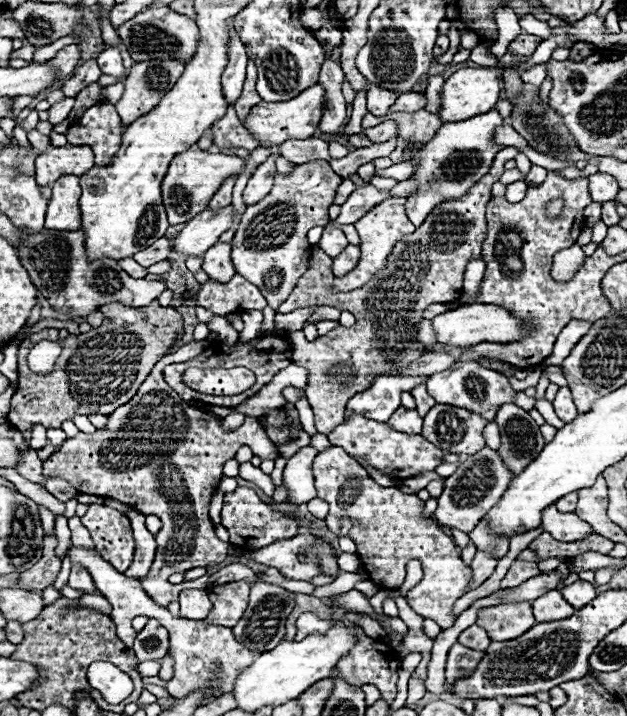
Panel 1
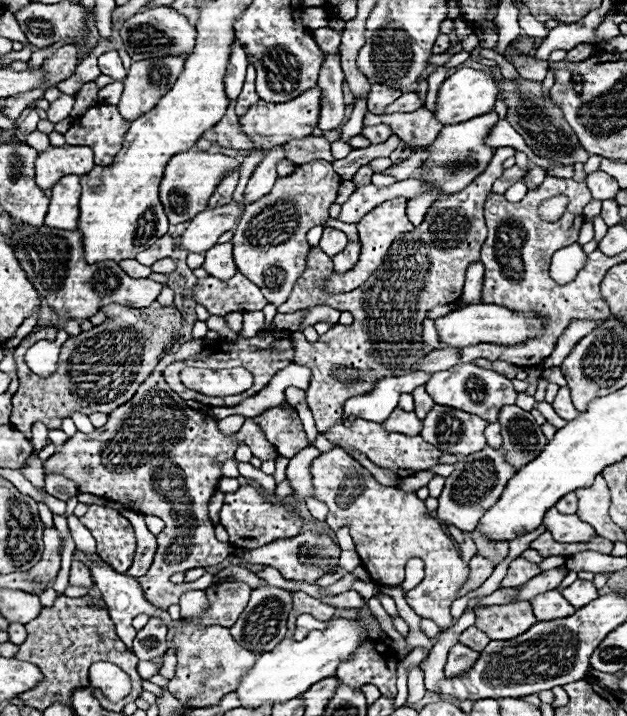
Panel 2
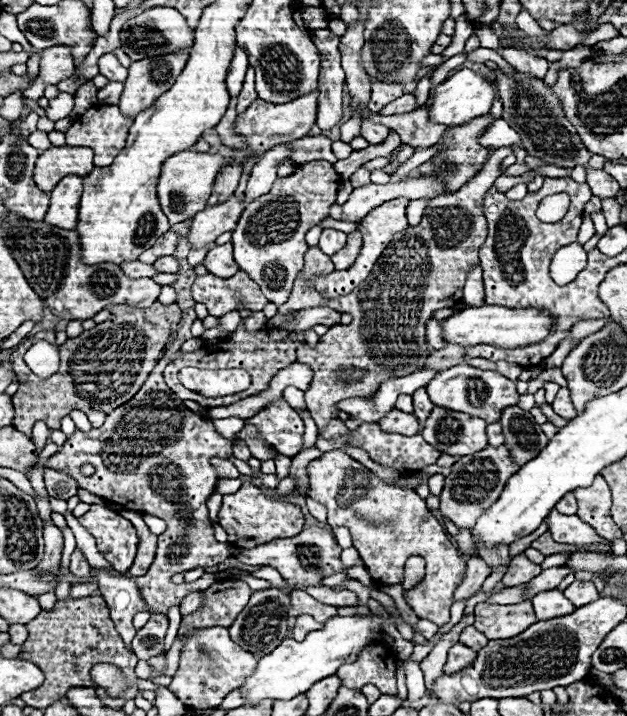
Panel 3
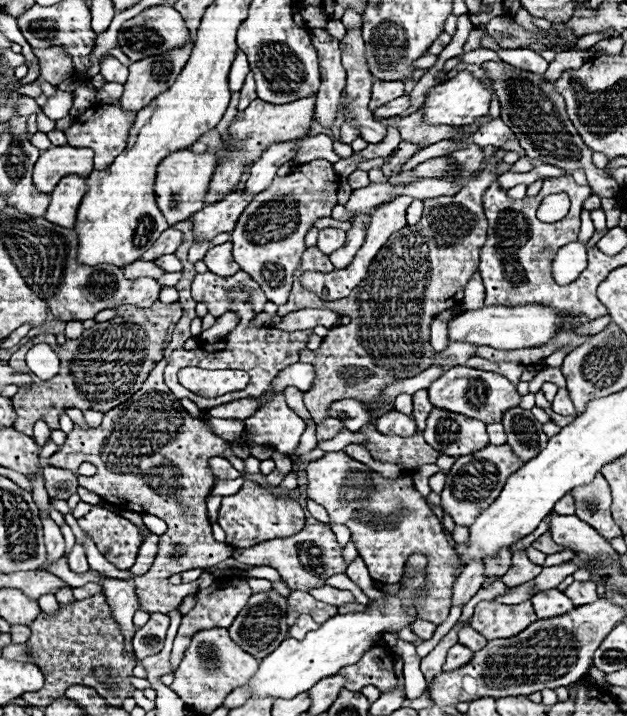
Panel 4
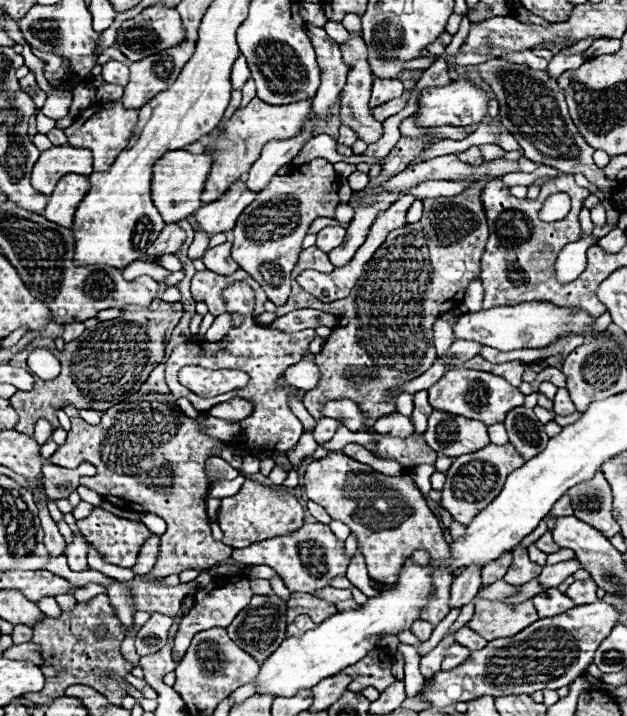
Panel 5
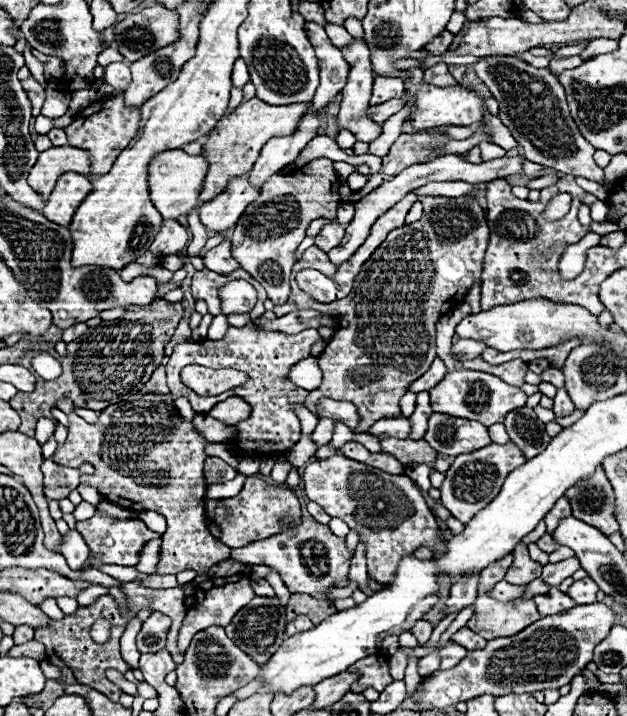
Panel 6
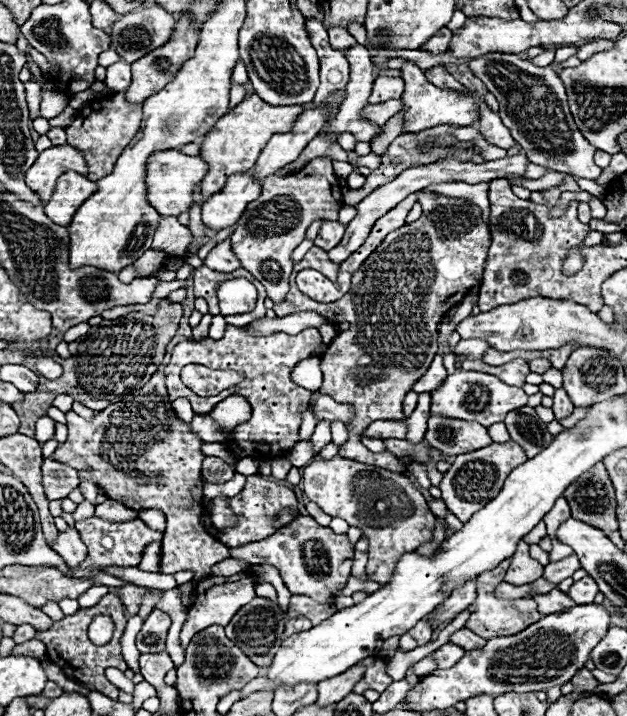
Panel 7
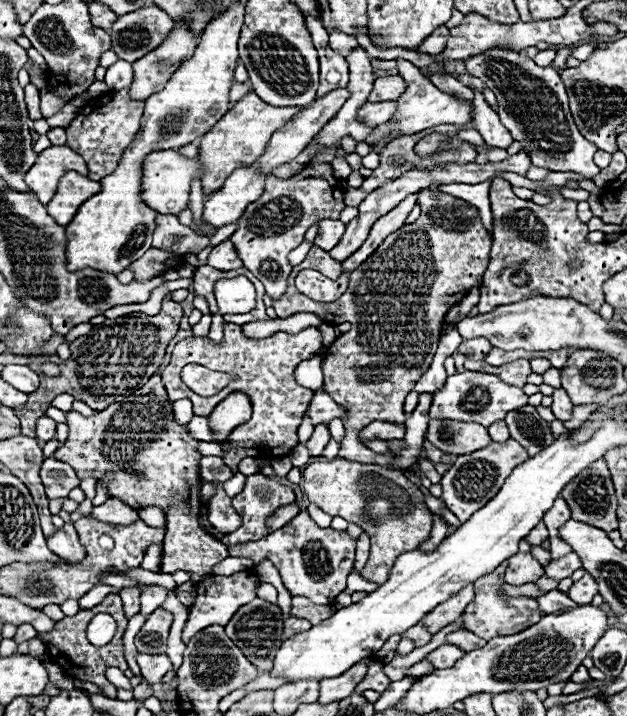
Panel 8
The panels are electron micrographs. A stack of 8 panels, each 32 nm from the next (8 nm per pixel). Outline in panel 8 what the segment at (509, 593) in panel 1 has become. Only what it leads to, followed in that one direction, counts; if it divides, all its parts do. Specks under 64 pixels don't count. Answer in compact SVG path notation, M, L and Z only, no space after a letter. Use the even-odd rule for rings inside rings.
M570 552L570 554L566 554L566 556L558 558L558 560L552 560L552 562L546 566L546 576L556 578L556 580L562 580L562 578L572 576L572 572L574 572L574 570L580 570L580 568L582 568L580 558L578 558L574 552Z

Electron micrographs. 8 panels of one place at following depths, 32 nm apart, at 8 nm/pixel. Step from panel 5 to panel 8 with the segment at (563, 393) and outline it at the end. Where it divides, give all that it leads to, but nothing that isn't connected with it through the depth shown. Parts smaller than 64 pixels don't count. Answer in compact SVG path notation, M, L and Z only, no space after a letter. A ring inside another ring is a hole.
M556 388L554 394L552 394L552 398L554 398L552 410L554 410L556 418L562 420L562 422L564 422L564 420L570 420L570 418L572 418L572 408L574 408L574 404L570 402L568 394L566 394L562 388Z

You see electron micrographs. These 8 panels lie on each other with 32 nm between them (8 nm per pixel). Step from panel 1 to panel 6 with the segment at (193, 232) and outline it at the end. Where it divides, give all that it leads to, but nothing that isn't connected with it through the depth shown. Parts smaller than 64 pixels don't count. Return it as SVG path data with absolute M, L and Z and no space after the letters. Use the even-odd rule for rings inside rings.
M246 176L230 178L226 190L200 206L200 220L210 232L222 232L236 226L238 218L260 190L254 188Z

